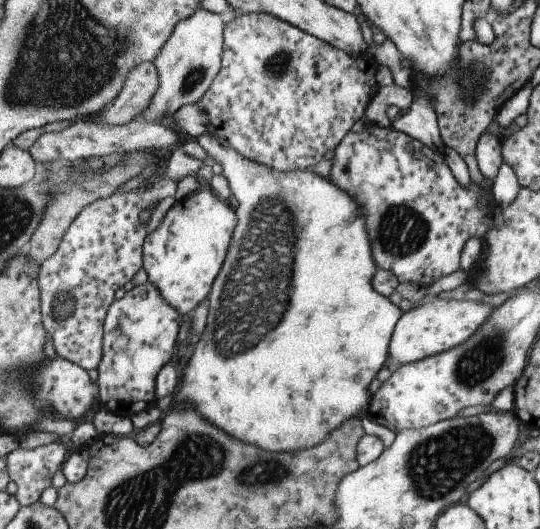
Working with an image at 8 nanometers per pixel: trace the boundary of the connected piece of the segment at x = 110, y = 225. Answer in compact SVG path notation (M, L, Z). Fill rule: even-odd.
M164 177L152 178L143 192L139 192L139 190L135 189L125 192L125 190L121 190L121 186L118 186L107 198L96 200L89 204L89 206L85 206L85 208L83 208L83 210L81 210L81 212L79 212L79 214L77 214L77 216L75 216L75 218L69 223L65 232L63 232L63 236L61 236L61 240L59 240L55 252L53 252L47 260L43 260L43 262L38 265L37 286L41 309L41 324L43 325L43 330L45 330L45 334L51 336L51 344L53 345L54 352L57 356L61 356L63 360L69 360L69 362L73 362L85 370L95 370L97 366L99 366L99 362L101 362L102 324L107 308L114 300L113 294L115 294L115 290L121 288L123 284L127 284L127 282L135 276L135 272L142 267L142 244L146 235L145 226L147 224L145 222L141 223L141 220L139 220L139 214L141 214L143 210L149 210L149 212L152 212L152 210L159 204L160 200L167 198L167 196L173 197L173 194L176 191L176 186L177 180L171 180L171 178Z

